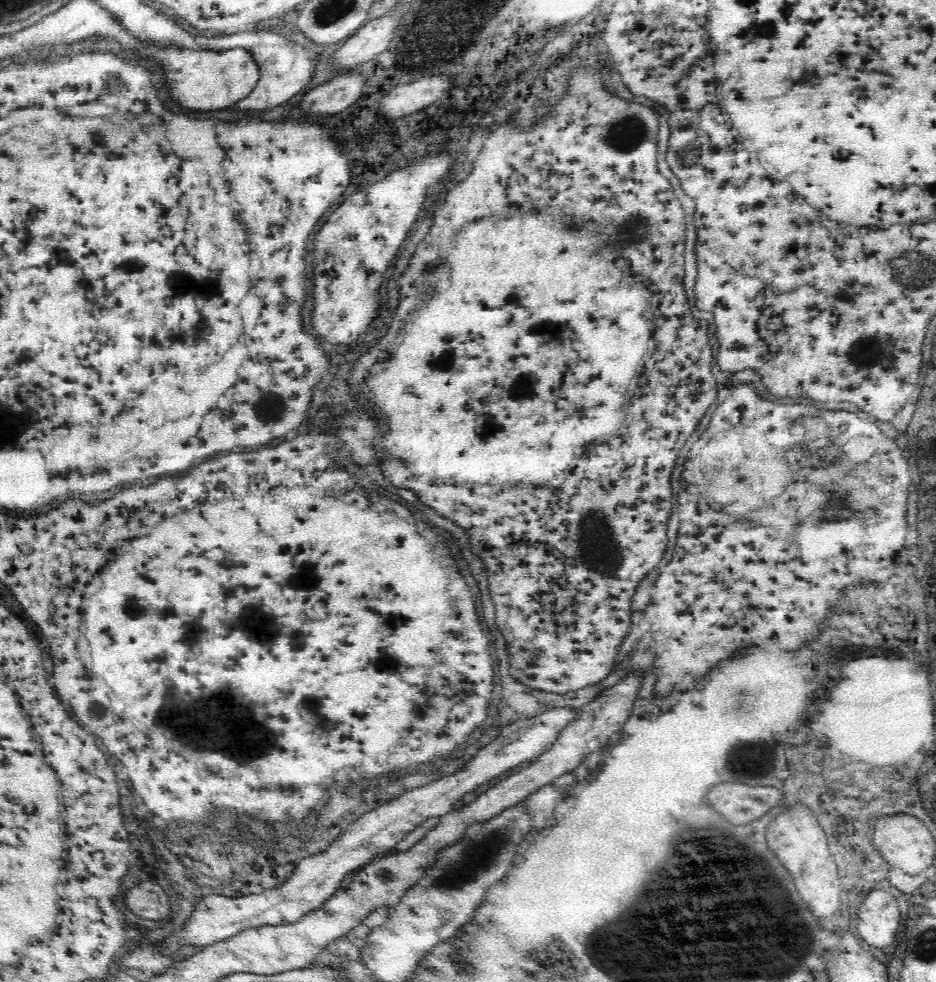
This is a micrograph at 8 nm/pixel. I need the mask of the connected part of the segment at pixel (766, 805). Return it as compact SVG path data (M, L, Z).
M720 784L710 792L710 800L730 822L748 824L782 804L784 796L772 786Z

